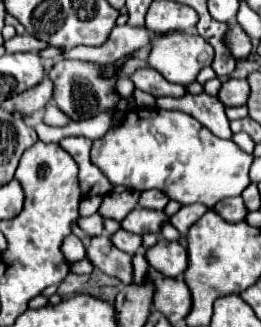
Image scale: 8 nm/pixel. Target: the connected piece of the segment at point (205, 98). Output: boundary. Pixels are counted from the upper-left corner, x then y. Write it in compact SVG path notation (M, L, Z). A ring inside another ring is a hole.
M186 93L180 99L174 97L158 97L156 105L162 109L180 109L188 115L194 115L200 123L204 123L214 135L224 137L224 139L232 139L232 131L230 131L230 121L224 113L224 105L218 97L200 93L200 95L192 95Z

